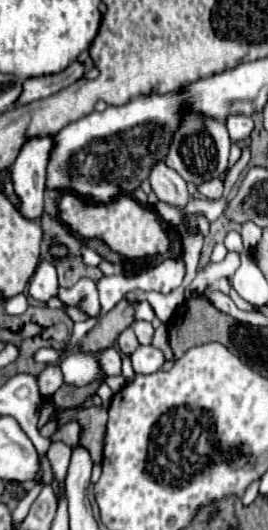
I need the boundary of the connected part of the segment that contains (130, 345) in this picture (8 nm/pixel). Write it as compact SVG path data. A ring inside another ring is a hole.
M126 328L126 330L118 336L118 346L120 346L120 352L122 352L122 354L128 354L128 356L140 346L132 328Z

